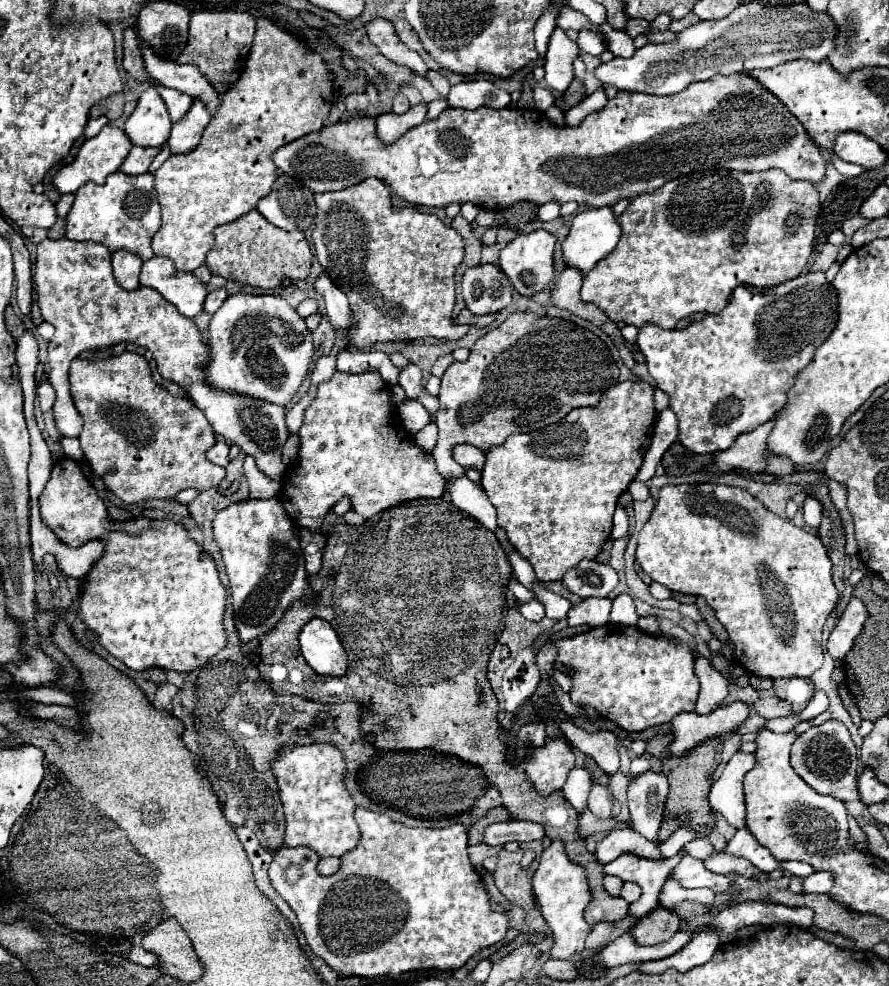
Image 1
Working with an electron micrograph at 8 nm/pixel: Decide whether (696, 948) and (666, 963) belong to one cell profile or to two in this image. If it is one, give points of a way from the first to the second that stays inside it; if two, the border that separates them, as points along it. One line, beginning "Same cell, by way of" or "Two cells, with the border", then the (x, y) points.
Same cell, by way of (683, 960)

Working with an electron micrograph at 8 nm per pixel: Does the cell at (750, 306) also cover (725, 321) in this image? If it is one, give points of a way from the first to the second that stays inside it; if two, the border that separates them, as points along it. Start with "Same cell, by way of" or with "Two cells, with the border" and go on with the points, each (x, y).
Same cell, by way of (725, 314)

